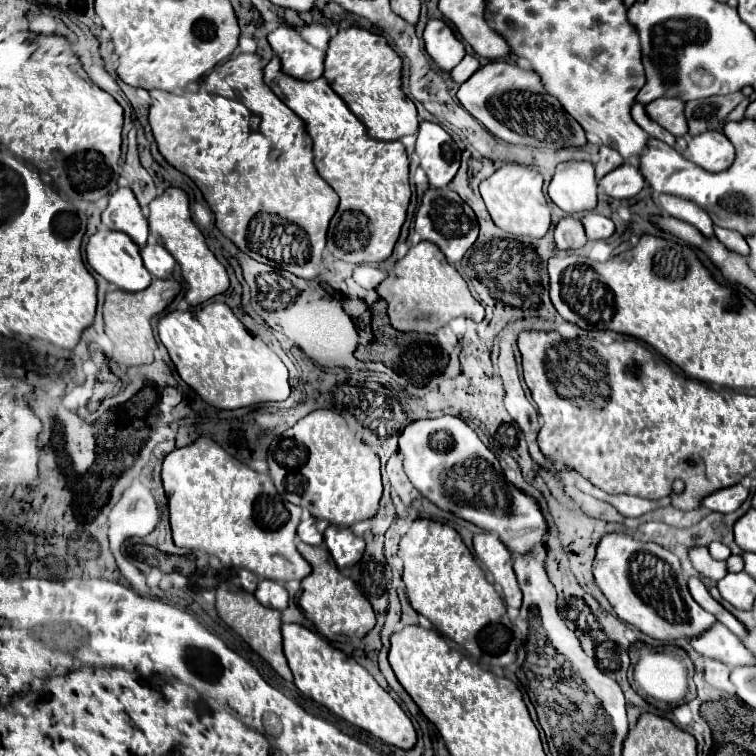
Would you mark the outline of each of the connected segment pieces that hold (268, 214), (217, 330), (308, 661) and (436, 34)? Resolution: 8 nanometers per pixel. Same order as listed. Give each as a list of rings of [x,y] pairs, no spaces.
[[[239,54],[217,64],[195,94],[187,92],[177,96],[161,90],[151,90],[149,94],[153,100],[149,124],[159,152],[173,168],[197,184],[215,214],[217,228],[253,260],[289,270],[305,280],[315,278],[327,242],[327,226],[337,210],[339,198],[313,166],[311,138],[303,120],[263,82],[261,56]]]
[[[205,304],[199,308],[191,308],[187,312],[173,310],[159,320],[157,332],[181,380],[187,386],[191,386],[201,396],[201,400],[205,400],[215,408],[235,410],[235,408],[245,408],[261,402],[281,402],[287,400],[291,392],[287,382],[287,368],[281,362],[281,358],[261,338],[247,332],[227,304]]]
[[[283,624],[283,648],[289,668],[295,676],[295,686],[311,700],[329,708],[339,718],[367,730],[379,740],[397,746],[401,750],[411,750],[415,746],[415,728],[401,706],[383,690],[375,678],[353,658],[345,656],[341,650],[333,648],[323,636],[301,624]]]
[[[429,20],[423,32],[423,40],[427,54],[445,72],[451,72],[465,56],[463,42],[455,36],[453,28],[443,20]]]

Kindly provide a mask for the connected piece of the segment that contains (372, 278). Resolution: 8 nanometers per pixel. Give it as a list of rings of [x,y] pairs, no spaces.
[[[357,266],[355,272],[353,272],[353,280],[355,280],[359,286],[371,290],[371,288],[375,288],[379,282],[385,280],[385,272],[379,270],[379,268],[373,268],[373,266]]]

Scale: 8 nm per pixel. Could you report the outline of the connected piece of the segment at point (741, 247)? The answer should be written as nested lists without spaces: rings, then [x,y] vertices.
[[[715,226],[715,236],[717,236],[729,250],[749,256],[749,244],[747,244],[747,240],[745,240],[741,234],[737,234],[735,230],[725,230],[725,228]]]

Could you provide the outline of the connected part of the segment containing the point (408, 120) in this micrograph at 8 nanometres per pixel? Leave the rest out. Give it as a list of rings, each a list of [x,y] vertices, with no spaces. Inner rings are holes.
[[[359,26],[339,30],[329,42],[323,76],[327,78],[329,86],[345,100],[349,110],[367,126],[367,132],[371,138],[375,138],[375,140],[401,140],[403,136],[417,134],[417,126],[419,126],[417,108],[401,90],[401,58],[387,44],[385,36],[373,34],[373,32],[359,28]]]

